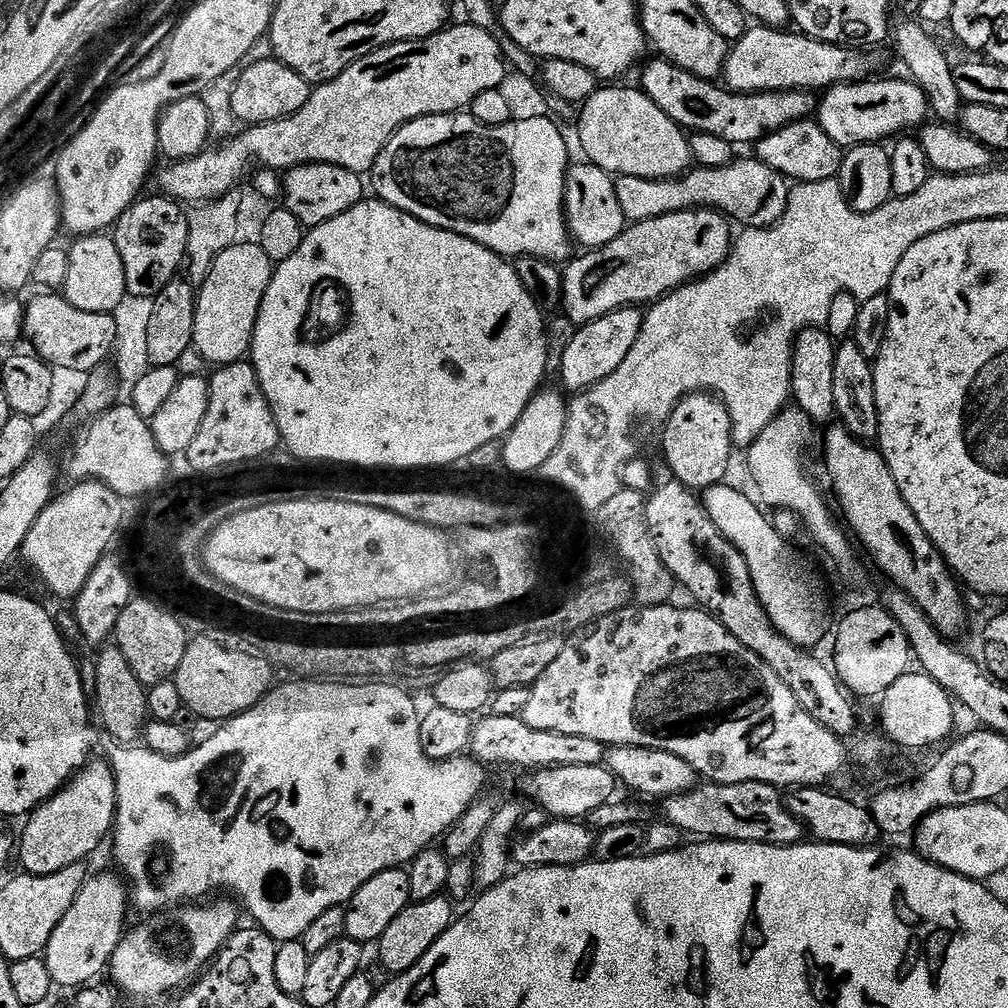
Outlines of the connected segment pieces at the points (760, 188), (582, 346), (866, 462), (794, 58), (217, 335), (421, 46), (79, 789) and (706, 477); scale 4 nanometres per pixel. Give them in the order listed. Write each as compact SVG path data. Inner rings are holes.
M739 160L726 168L696 166L671 180L615 177L618 203L622 205L625 221L649 220L662 214L684 212L688 208L714 208L744 228L772 227L780 221L782 214L786 214L789 181L761 160Z
M633 306L620 308L617 312L606 314L594 322L579 325L560 356L559 383L569 393L575 394L594 387L598 382L602 382L602 378L610 378L610 374L614 374L614 370L622 366L626 354L630 354L630 346L634 346L643 324L644 312Z
M829 427L829 432L824 436L824 464L828 467L828 476L832 479L832 488L836 491L836 500L840 503L841 510L844 511L843 519L846 524L848 519L847 527L851 535L858 544L860 539L859 547L864 547L876 559L877 566L892 579L891 583L920 607L943 636L955 637L954 634L963 626L964 614L966 615L965 597L957 577L944 563L940 551L930 542L926 530L922 530L918 518L914 518L914 510L906 506L906 498L902 498L898 482L894 482L894 474L890 474L890 466L879 447L858 439L849 428L835 427Z
M767 26L749 27L742 39L731 45L722 73L723 83L734 92L827 90L834 84L855 82L875 73L872 72L875 62L867 60L860 53L863 51L788 31Z
M237 242L220 254L210 266L209 276L196 294L196 313L194 314L194 338L192 347L195 355L209 360L212 366L225 364L239 364L252 351L254 326L258 322L258 310L262 306L262 298L266 298L266 286L270 286L270 278L274 265L270 258L266 258L266 250L260 248L259 243L243 244Z
M469 22L455 24L443 28L430 38L407 40L374 50L366 54L366 58L342 70L342 74L338 74L333 80L315 85L302 110L281 120L245 127L231 138L205 148L203 152L191 156L188 160L169 163L169 168L160 172L159 191L177 202L214 201L233 191L237 187L236 183L244 175L245 179L254 166L287 170L303 164L333 164L351 172L371 173L378 154L382 154L392 135L403 124L414 122L423 116L441 116L447 112L467 109L474 102L474 98L478 98L478 94L500 88L503 80L510 75L510 68L504 61L498 42L486 30Z
M93 758L46 803L40 805L35 812L27 817L28 825L24 833L18 836L18 860L25 873L30 876L45 876L58 870L66 870L66 866L74 866L87 861L87 856L103 842L109 839L116 819L116 779L112 773L111 763L107 759Z
M705 391L691 392L683 396L676 403L676 409L668 415L663 425L664 431L664 460L663 463L676 475L676 479L682 481L689 490L703 490L721 483L732 464L732 427L730 426L730 414L723 400Z

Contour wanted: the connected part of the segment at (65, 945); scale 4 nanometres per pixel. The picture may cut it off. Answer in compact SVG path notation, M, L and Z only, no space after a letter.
M112 872L89 875L82 890L78 890L78 898L74 898L74 906L66 910L66 918L54 926L54 934L50 934L50 942L42 953L53 985L79 990L91 985L95 976L111 965L114 950L126 931L124 919L130 913L130 889Z

